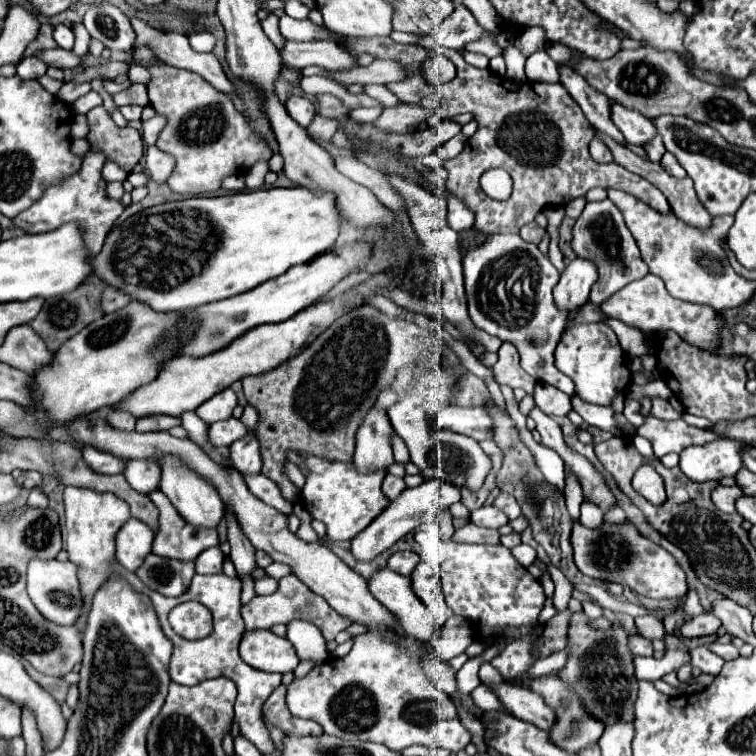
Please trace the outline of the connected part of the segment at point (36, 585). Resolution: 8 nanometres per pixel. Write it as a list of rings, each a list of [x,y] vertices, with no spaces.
[[[32,559],[28,563],[28,595],[46,619],[60,625],[74,625],[84,611],[84,599],[82,599],[80,581],[78,581],[78,567],[70,561]]]

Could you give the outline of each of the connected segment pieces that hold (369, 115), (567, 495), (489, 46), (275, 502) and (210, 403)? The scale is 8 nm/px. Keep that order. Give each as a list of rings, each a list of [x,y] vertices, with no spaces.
[[[374,107],[374,109],[354,109],[354,111],[350,111],[348,117],[352,121],[358,121],[358,123],[372,123],[372,121],[378,119],[380,113],[382,113],[380,107]]]
[[[566,473],[566,487],[564,487],[564,499],[566,499],[566,507],[568,513],[572,515],[574,521],[580,521],[580,505],[582,505],[582,489],[580,483]]]
[[[486,31],[486,35],[480,41],[469,43],[465,49],[471,52],[481,53],[489,59],[501,55],[501,49],[494,43],[495,35]]]
[[[260,473],[260,475],[254,475],[254,477],[244,477],[244,481],[246,481],[248,489],[250,489],[258,499],[262,499],[262,501],[268,503],[270,507],[278,509],[280,513],[292,513],[292,503],[286,501],[286,499],[280,495],[280,489],[278,489],[278,485],[276,485],[272,479],[268,479],[266,475]]]
[[[224,389],[220,393],[216,393],[212,399],[208,399],[206,403],[202,403],[196,409],[196,415],[204,421],[204,423],[216,423],[222,419],[232,417],[232,409],[236,407],[236,395],[232,389]]]

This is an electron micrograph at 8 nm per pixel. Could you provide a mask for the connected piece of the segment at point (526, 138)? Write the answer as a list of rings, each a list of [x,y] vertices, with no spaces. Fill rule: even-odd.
[[[390,37],[352,39],[342,45],[346,45],[354,57],[360,53],[372,53],[380,59],[396,59],[404,63],[410,69],[410,77],[400,83],[388,83],[388,89],[402,103],[420,105],[430,113],[436,111],[440,117],[454,117],[468,111],[474,113],[474,119],[478,121],[476,135],[466,141],[458,157],[444,161],[436,173],[444,179],[448,191],[454,191],[476,213],[476,229],[482,233],[518,233],[520,227],[532,223],[546,205],[566,205],[578,197],[584,197],[592,187],[622,189],[660,213],[672,213],[664,193],[646,179],[626,171],[618,163],[600,165],[592,161],[586,143],[586,133],[592,135],[592,127],[580,105],[574,103],[560,83],[514,83],[496,75],[492,69],[468,65],[458,51],[452,51],[456,77],[438,87],[432,85],[420,71],[420,45],[402,45]],[[494,167],[508,171],[514,181],[512,195],[506,201],[490,199],[480,189],[480,175]]]

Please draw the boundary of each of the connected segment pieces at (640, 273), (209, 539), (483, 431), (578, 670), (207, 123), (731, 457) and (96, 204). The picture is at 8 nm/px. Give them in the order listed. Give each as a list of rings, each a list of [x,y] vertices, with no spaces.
[[[610,199],[586,203],[582,215],[574,225],[572,249],[578,257],[592,259],[598,265],[598,281],[590,291],[590,301],[594,305],[604,303],[604,299],[610,299],[624,285],[648,275],[648,265],[640,259],[640,249],[636,247],[636,241],[632,239],[632,233],[628,231],[624,217],[620,215],[620,209]]]
[[[154,491],[148,497],[160,511],[152,553],[168,559],[188,561],[196,559],[204,549],[218,545],[216,531],[194,531],[192,527],[188,527],[188,523],[184,523],[184,519],[176,513],[162,491]]]
[[[448,405],[438,413],[436,425],[442,429],[450,429],[474,437],[476,441],[484,441],[484,439],[492,439],[494,419],[488,413],[486,405],[468,405],[468,407]]]
[[[580,613],[572,615],[568,633],[568,645],[572,647],[572,651],[568,663],[560,671],[560,677],[574,685],[574,691],[582,697],[586,709],[606,725],[634,719],[638,683],[632,667],[632,651],[628,649],[626,641],[628,635],[620,625],[614,625],[608,631],[602,629],[596,631],[588,627],[584,615]]]
[[[136,47],[134,63],[140,63],[148,69],[150,81],[146,87],[150,105],[158,115],[168,119],[166,127],[158,135],[156,147],[176,159],[176,167],[168,179],[168,187],[174,193],[214,193],[222,187],[224,177],[246,173],[258,159],[262,159],[266,149],[252,135],[246,119],[236,111],[228,95],[216,91],[192,71],[176,69],[158,61],[150,47]]]
[[[716,439],[704,445],[692,445],[680,453],[680,469],[692,481],[734,477],[744,467],[742,457],[748,447],[752,445],[740,443],[738,439]]]
[[[90,149],[84,159],[82,159],[82,167],[76,175],[70,175],[68,179],[62,179],[60,183],[46,187],[44,195],[26,211],[22,211],[20,215],[16,215],[12,221],[16,227],[20,227],[26,233],[46,233],[46,231],[56,231],[58,227],[62,227],[64,223],[76,223],[80,227],[84,245],[88,247],[88,251],[92,255],[96,255],[102,249],[104,237],[110,233],[110,229],[114,227],[116,219],[122,215],[124,207],[120,205],[120,201],[110,199],[106,195],[106,181],[102,177],[102,165],[104,165],[104,153]]]

